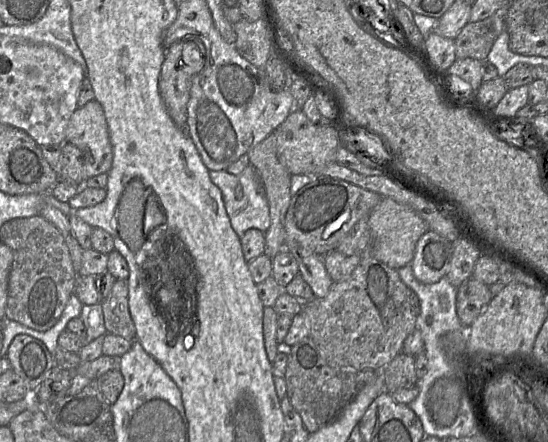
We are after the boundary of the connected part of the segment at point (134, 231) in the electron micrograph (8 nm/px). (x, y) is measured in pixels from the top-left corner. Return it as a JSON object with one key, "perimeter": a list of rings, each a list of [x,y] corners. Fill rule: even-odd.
{"perimeter":[[[139,179],[130,182],[120,196],[116,207],[118,234],[132,252],[137,252],[148,235],[147,220],[151,210],[149,190]]]}

